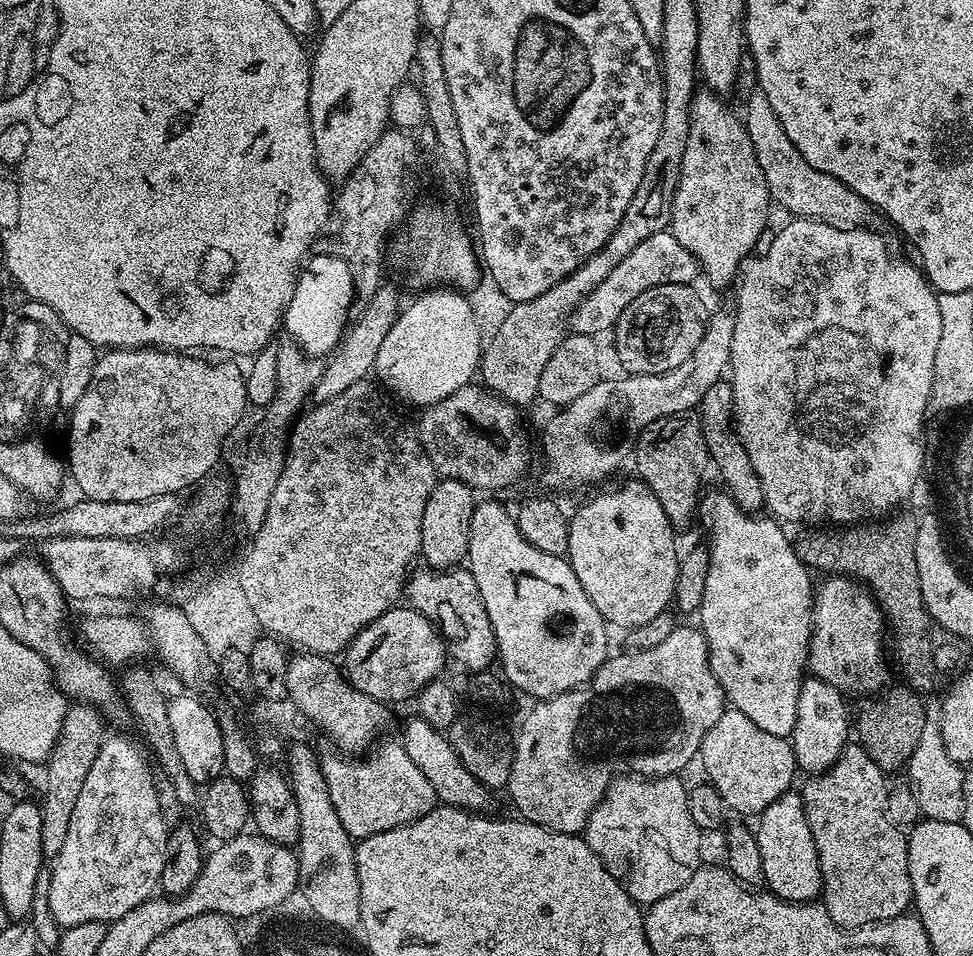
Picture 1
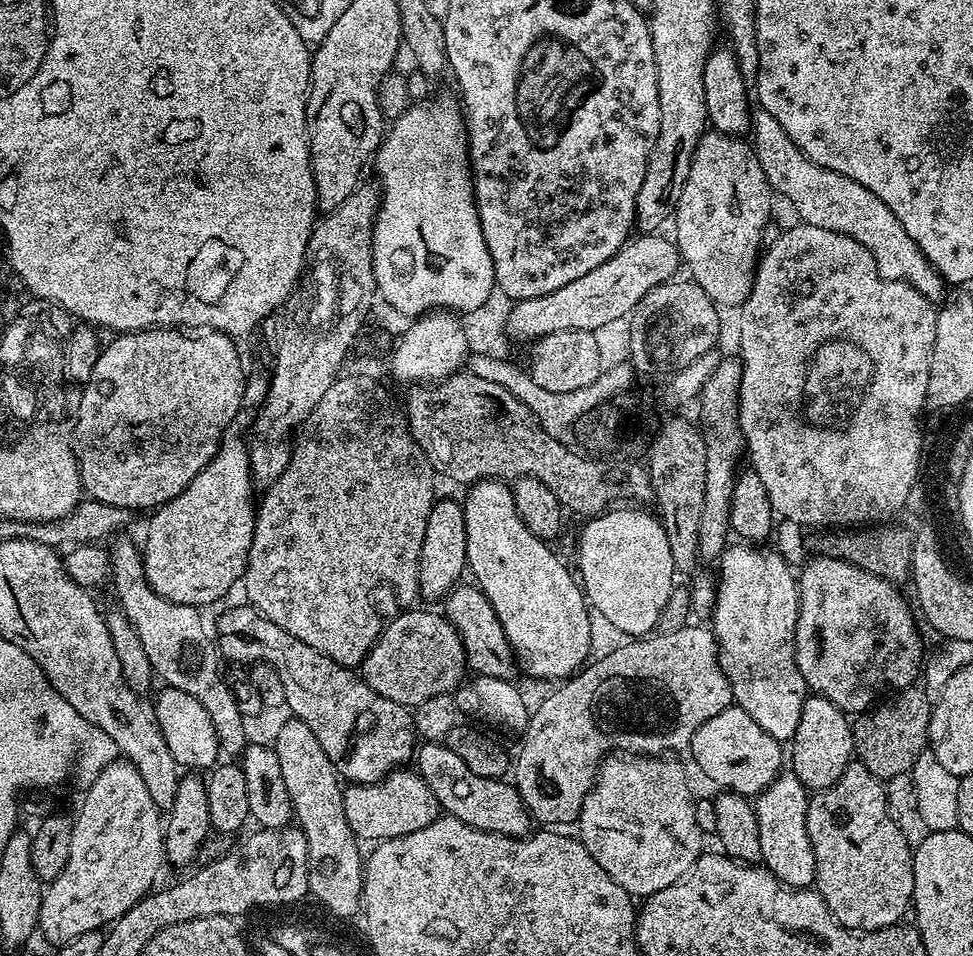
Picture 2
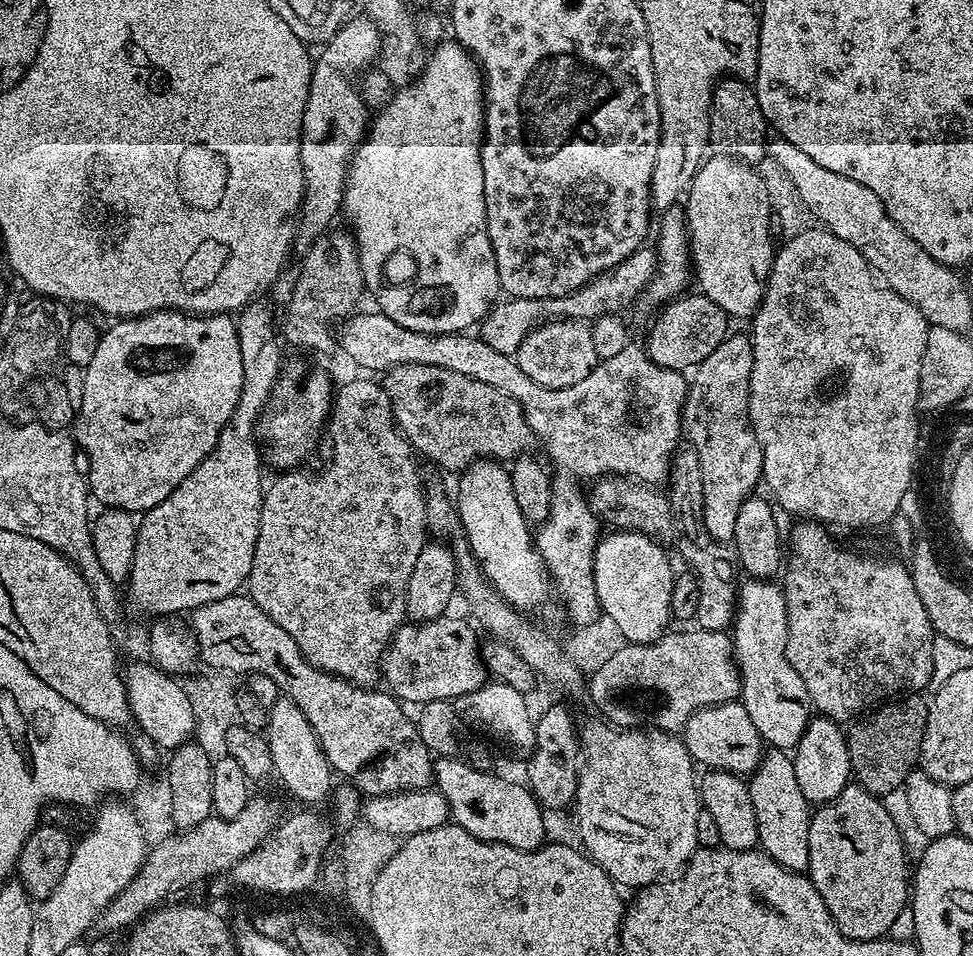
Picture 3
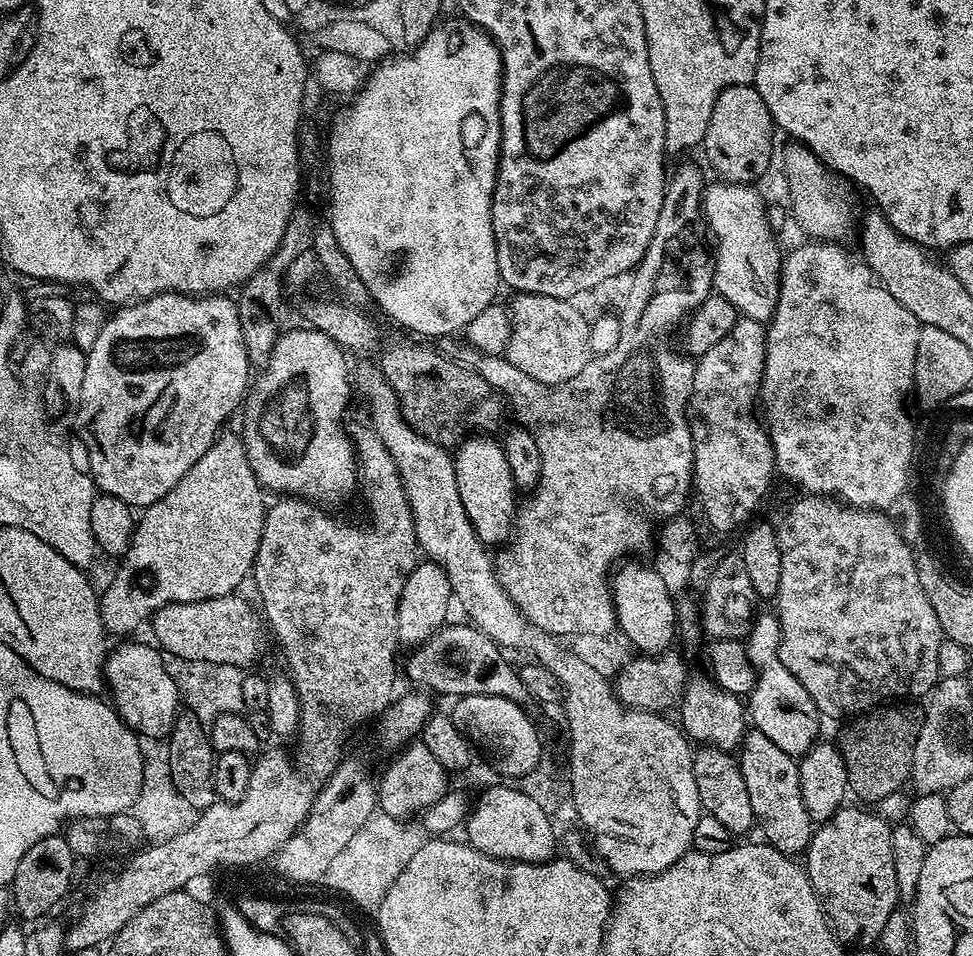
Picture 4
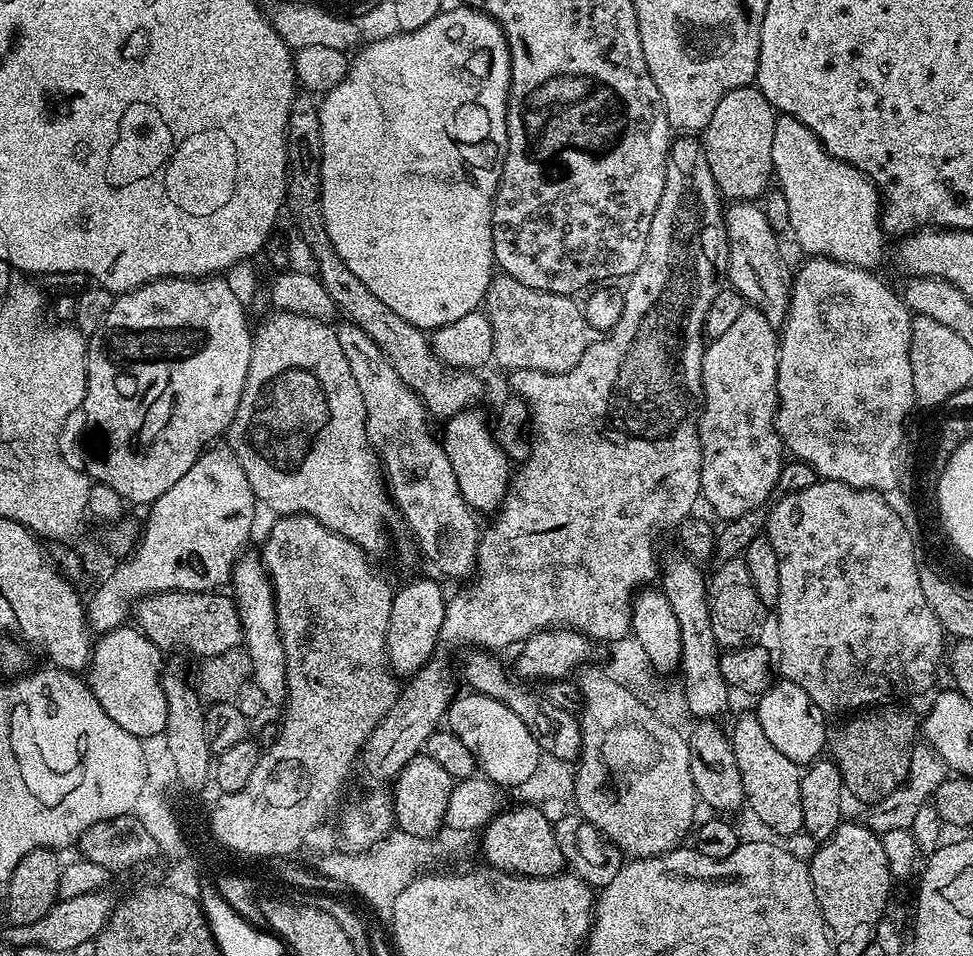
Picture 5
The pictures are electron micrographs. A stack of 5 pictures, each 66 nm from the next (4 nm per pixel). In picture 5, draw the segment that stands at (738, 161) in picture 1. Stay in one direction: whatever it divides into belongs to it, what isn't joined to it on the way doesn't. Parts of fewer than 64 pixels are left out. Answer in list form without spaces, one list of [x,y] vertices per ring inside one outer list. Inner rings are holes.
[[[732,202],[726,208],[726,223],[728,225],[728,270],[726,280],[737,290],[749,305],[755,306],[766,314],[773,322],[783,322],[788,319],[788,307],[792,301],[793,269],[788,269],[784,261],[784,252],[780,249],[781,237],[771,228],[763,207],[756,202]]]

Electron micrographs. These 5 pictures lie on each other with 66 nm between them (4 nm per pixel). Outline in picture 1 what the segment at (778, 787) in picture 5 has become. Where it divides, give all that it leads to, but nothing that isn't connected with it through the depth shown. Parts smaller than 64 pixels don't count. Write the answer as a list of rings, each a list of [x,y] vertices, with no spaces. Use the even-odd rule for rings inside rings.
[[[796,790],[783,792],[777,800],[770,802],[770,806],[766,806],[764,812],[760,813],[755,821],[754,831],[758,850],[762,854],[762,870],[767,891],[792,904],[807,904],[815,901],[821,895],[824,883],[822,882],[818,850],[814,846],[814,834],[810,834],[810,822],[804,809],[803,795]]]

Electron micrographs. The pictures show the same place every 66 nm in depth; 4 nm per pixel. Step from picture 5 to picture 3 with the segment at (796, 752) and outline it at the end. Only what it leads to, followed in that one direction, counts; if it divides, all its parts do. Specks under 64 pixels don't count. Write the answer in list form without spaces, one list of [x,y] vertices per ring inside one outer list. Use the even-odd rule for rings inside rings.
[[[748,578],[739,585],[736,619],[730,629],[736,664],[740,667],[740,700],[765,745],[776,750],[795,749],[814,715],[802,678],[786,659],[788,615],[786,598],[776,582]]]

